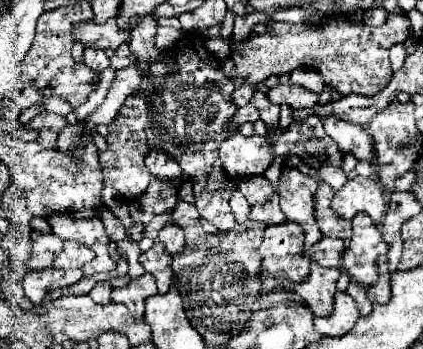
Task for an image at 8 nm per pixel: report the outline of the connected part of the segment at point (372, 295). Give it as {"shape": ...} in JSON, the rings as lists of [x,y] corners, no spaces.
{"shape":[[[380,267],[380,279],[368,287],[368,299],[372,303],[386,303],[390,299],[390,275]]]}

